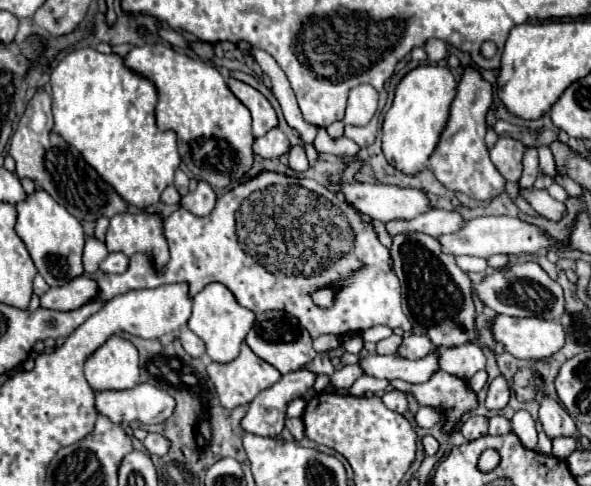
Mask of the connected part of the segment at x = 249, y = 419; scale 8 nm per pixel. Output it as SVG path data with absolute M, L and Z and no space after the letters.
M306 369L282 375L282 379L276 385L264 389L250 403L248 413L242 419L242 429L262 437L278 437L280 431L284 429L288 403L294 397L304 397L312 389L314 381L316 375Z

